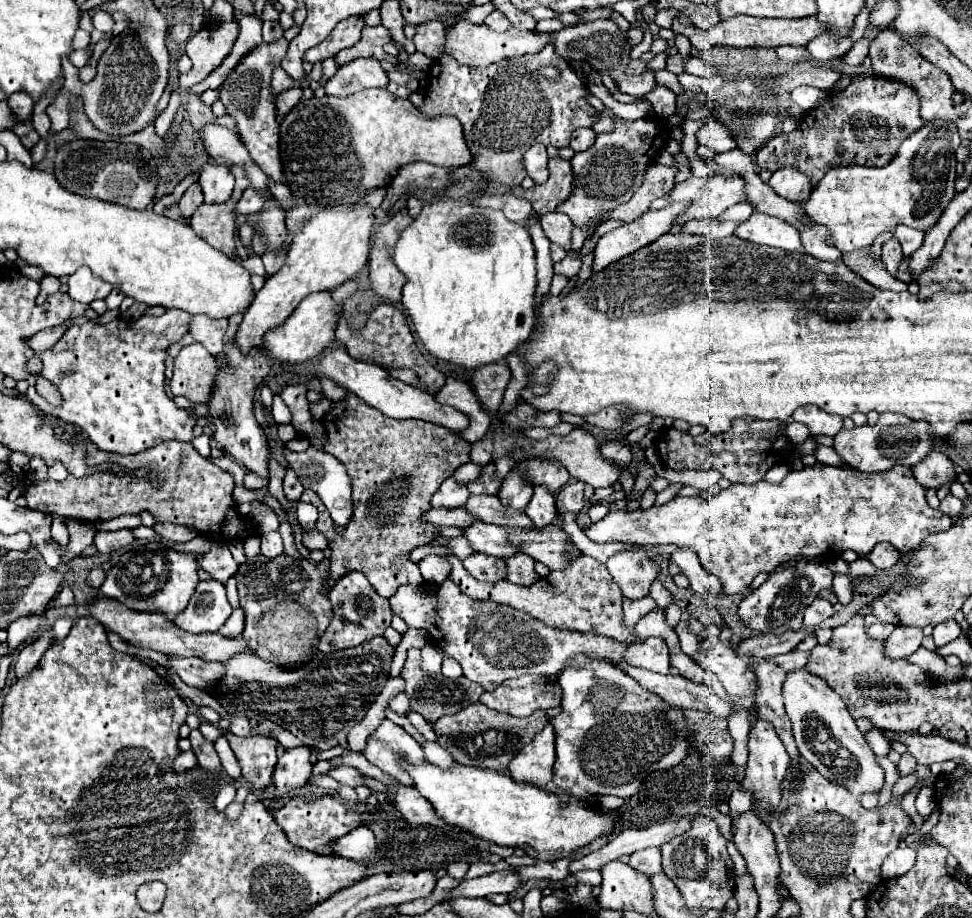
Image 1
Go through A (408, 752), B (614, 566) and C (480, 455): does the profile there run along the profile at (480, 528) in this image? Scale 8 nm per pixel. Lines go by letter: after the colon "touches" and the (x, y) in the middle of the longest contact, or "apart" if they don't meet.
A: apart
B: apart
C: apart

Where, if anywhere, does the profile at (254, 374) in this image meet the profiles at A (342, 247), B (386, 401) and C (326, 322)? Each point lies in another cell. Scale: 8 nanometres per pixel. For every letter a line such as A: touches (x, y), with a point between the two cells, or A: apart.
A: touches (241, 351)
B: apart
C: touches (267, 355)

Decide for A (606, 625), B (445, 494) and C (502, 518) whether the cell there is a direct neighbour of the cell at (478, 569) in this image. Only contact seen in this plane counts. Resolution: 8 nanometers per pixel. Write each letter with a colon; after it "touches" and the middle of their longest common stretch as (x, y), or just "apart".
A: touches (477, 578)
B: apart
C: apart

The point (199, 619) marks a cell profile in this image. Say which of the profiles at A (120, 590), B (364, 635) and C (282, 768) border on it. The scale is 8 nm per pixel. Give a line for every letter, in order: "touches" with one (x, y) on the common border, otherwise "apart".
A: touches (188, 602)
B: apart
C: apart

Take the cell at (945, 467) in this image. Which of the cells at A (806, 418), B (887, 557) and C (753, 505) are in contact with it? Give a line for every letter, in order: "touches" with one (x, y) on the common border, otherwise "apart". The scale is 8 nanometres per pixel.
A: apart
B: apart
C: touches (917, 480)

